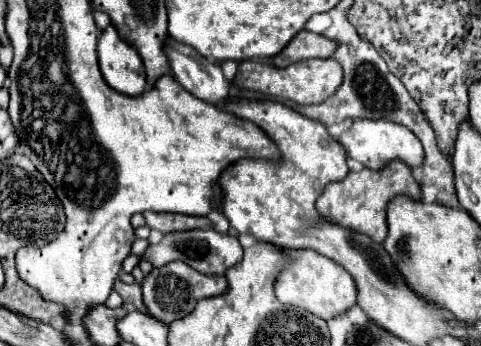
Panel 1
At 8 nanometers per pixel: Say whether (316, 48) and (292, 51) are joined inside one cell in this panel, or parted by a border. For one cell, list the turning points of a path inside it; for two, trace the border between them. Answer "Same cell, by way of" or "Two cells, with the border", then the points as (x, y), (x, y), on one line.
Same cell, by way of (304, 52)

